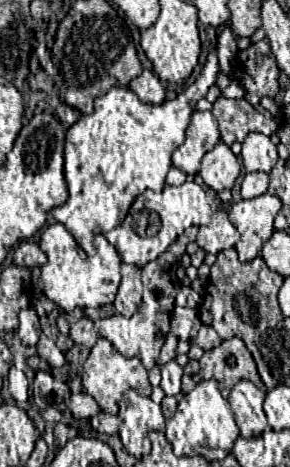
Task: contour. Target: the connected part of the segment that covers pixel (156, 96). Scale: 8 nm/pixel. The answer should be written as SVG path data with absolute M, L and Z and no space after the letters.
M144 69L142 75L138 75L136 79L130 81L130 89L138 95L138 99L142 99L144 103L154 103L154 105L162 103L164 93L166 93L160 79L148 69Z

